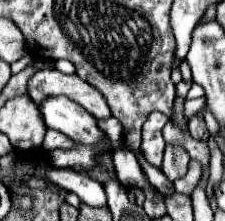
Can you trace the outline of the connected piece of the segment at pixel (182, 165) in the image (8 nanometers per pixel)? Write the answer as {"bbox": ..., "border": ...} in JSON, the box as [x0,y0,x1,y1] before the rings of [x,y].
{"bbox":[163,146,189,182],"border":[[[165,146],[165,158],[163,158],[163,174],[173,182],[177,178],[183,178],[187,174],[189,166],[189,154],[183,146]]]}

